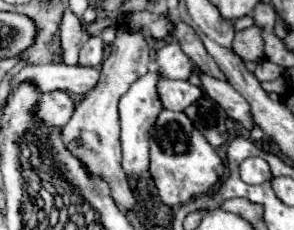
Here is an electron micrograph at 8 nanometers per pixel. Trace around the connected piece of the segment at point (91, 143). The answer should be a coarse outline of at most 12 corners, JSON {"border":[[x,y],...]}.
{"border":[[116,27],[98,85],[60,129],[68,151],[136,211],[118,101],[148,73],[146,35]]}

